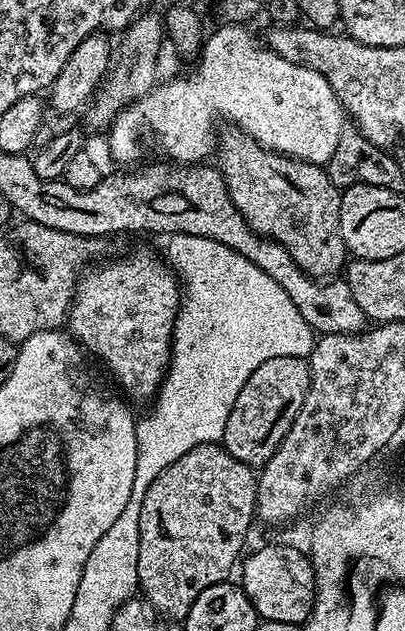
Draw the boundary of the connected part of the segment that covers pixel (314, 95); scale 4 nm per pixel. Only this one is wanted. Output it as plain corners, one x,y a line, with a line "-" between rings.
221,26
218,32
211,31
208,33
207,39
204,41
204,48
201,51
200,59
195,64
197,69
197,80
193,76
189,76
186,80
173,80
170,84
162,83
160,86
154,86
149,93
143,98
134,100
128,108
122,108
121,113
118,114
117,119
113,121
111,127
108,129
109,135
109,152
118,160
119,163
125,164
121,166
133,166
137,159
141,156
141,139
144,136
150,136
153,139
153,144
165,156
170,156
170,161
176,162
181,166
194,166
202,163
206,159
205,155
212,153
215,148
214,141
197,140
197,108
201,112
210,112
213,116
226,116
230,125
236,125
241,128
247,135
249,135
255,143
260,144
261,147
269,149
272,152
280,152
285,156
291,156
297,160
305,160
307,163
317,165
324,165
331,158
331,154
335,154
335,145
339,142
339,134
343,134
343,130
347,126
347,117
344,108
342,108
339,98
335,94
335,90
331,90
331,86
327,82
327,78
323,78
323,74
319,74
315,70
311,70
302,64
295,62
287,62
287,58
283,58
278,52
269,51
268,47
262,46
257,40
248,32
248,27
245,26

